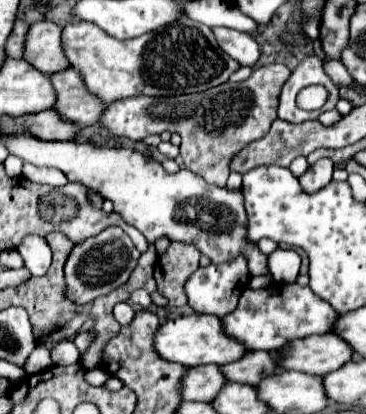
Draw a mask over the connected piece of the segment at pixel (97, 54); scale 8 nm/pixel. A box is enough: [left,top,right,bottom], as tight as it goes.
[62,19,240,103]

